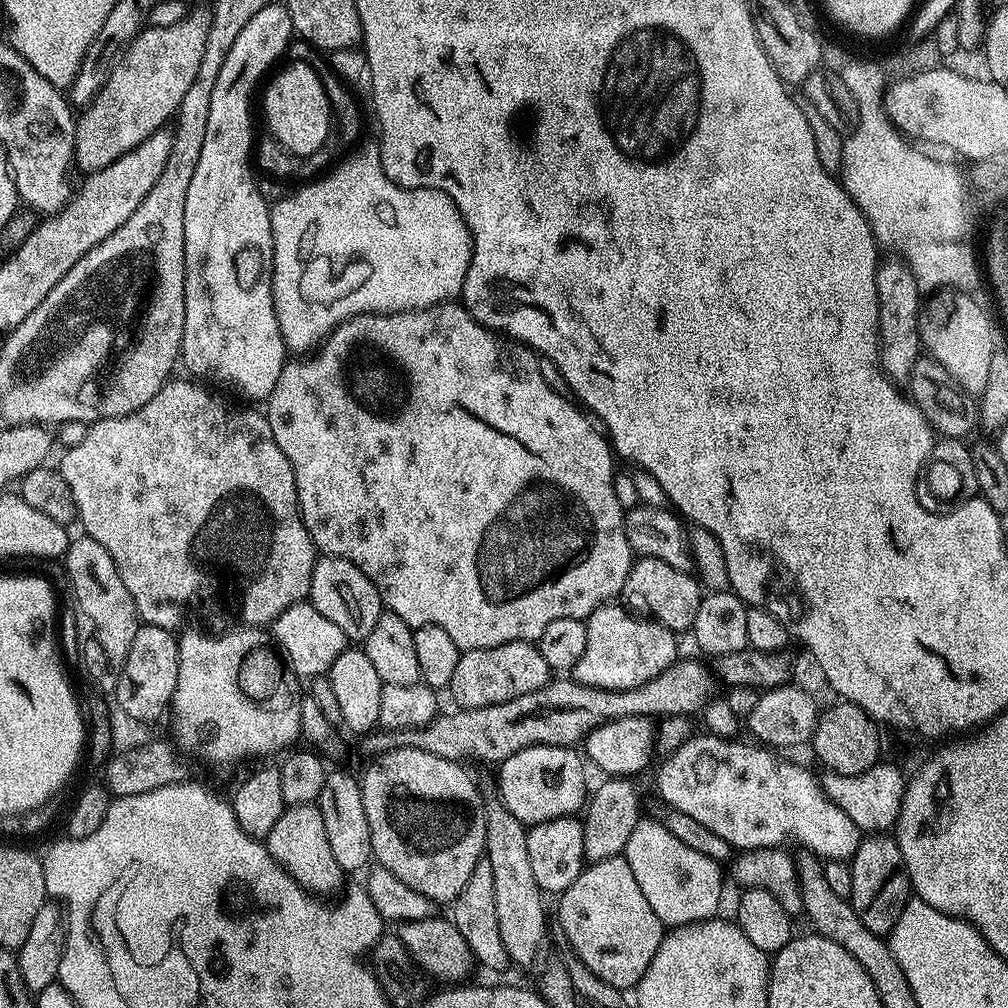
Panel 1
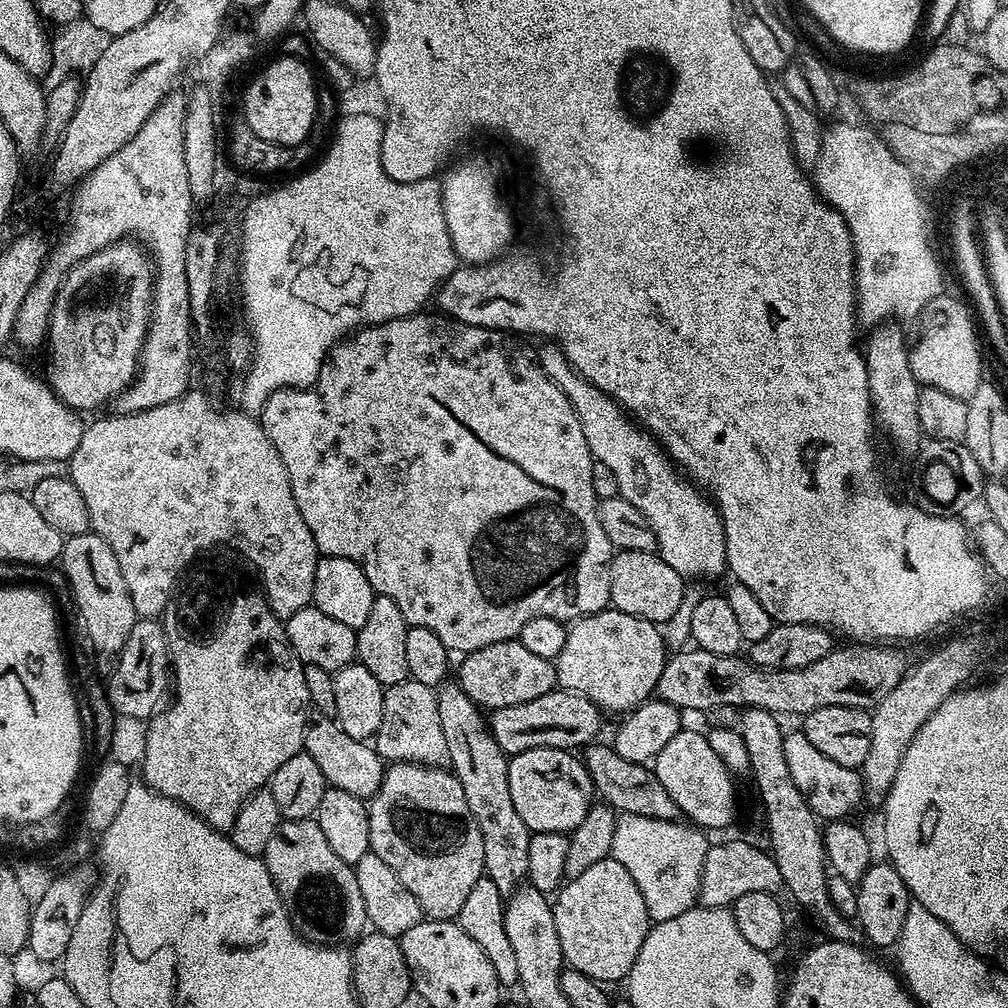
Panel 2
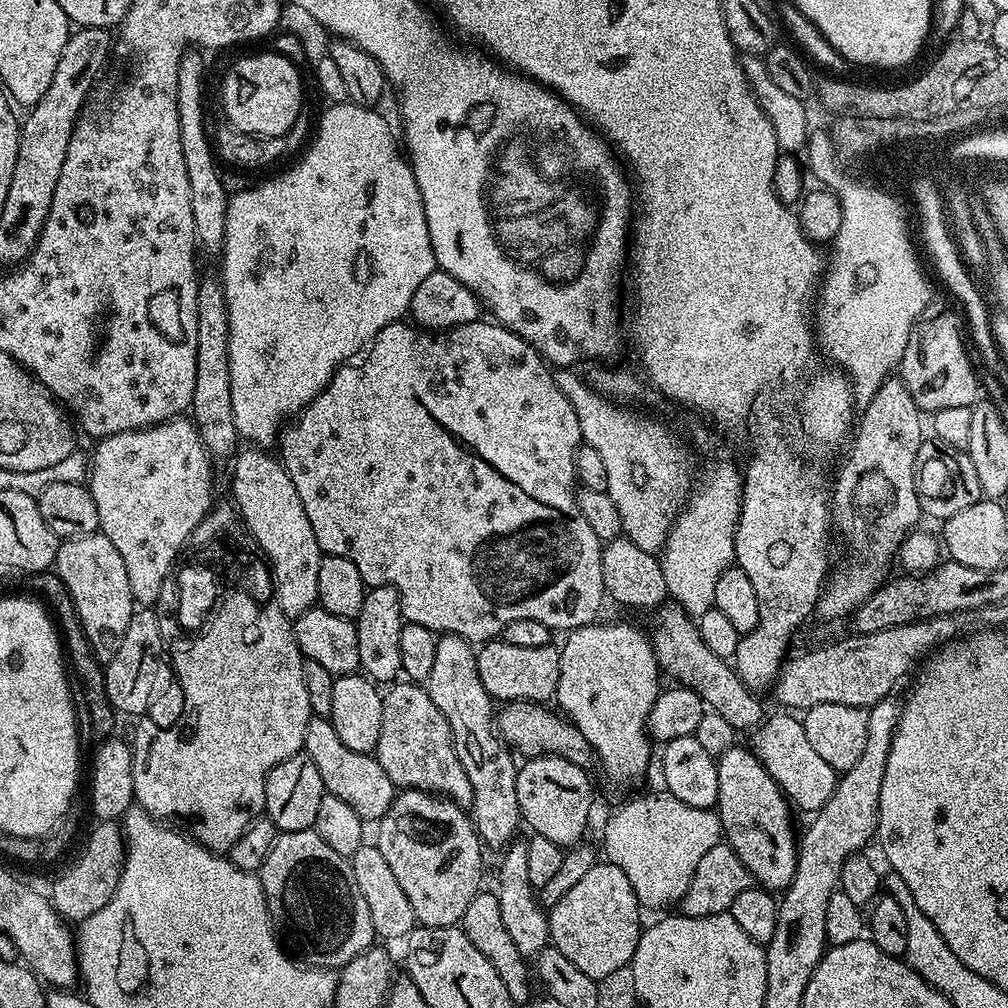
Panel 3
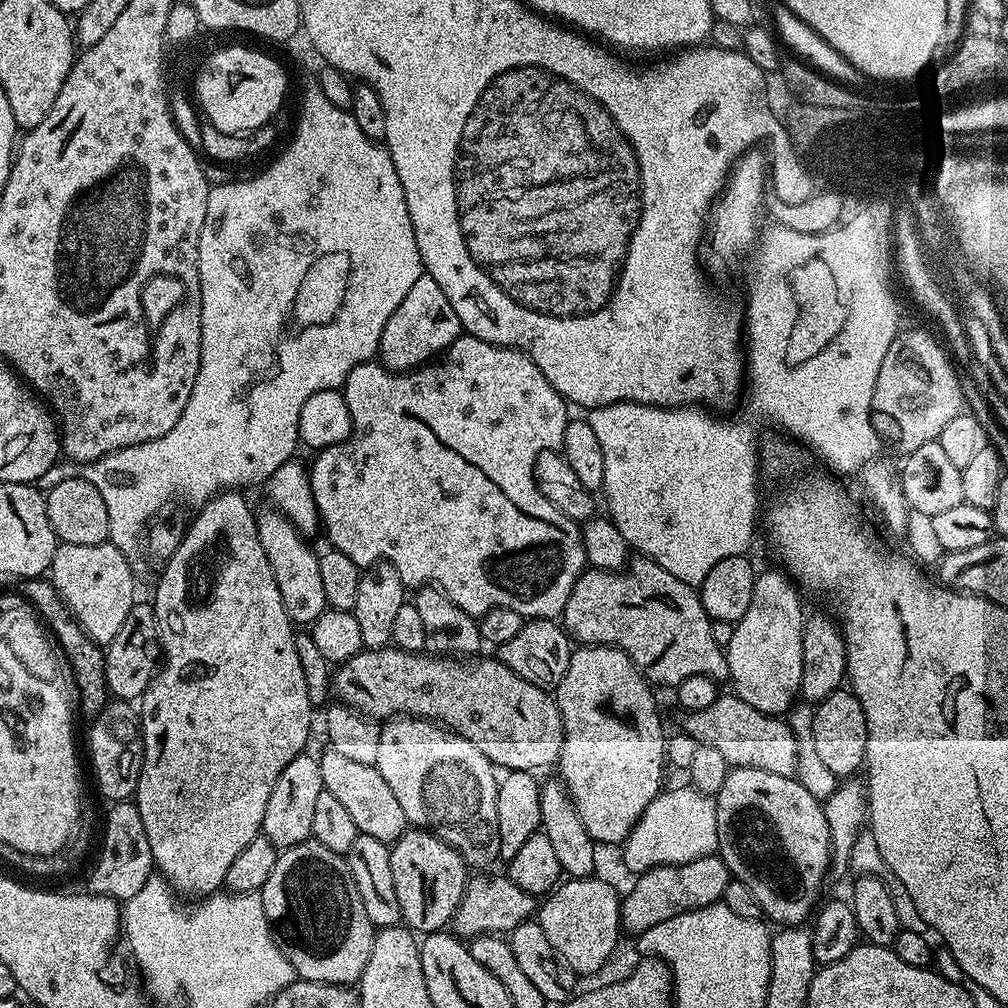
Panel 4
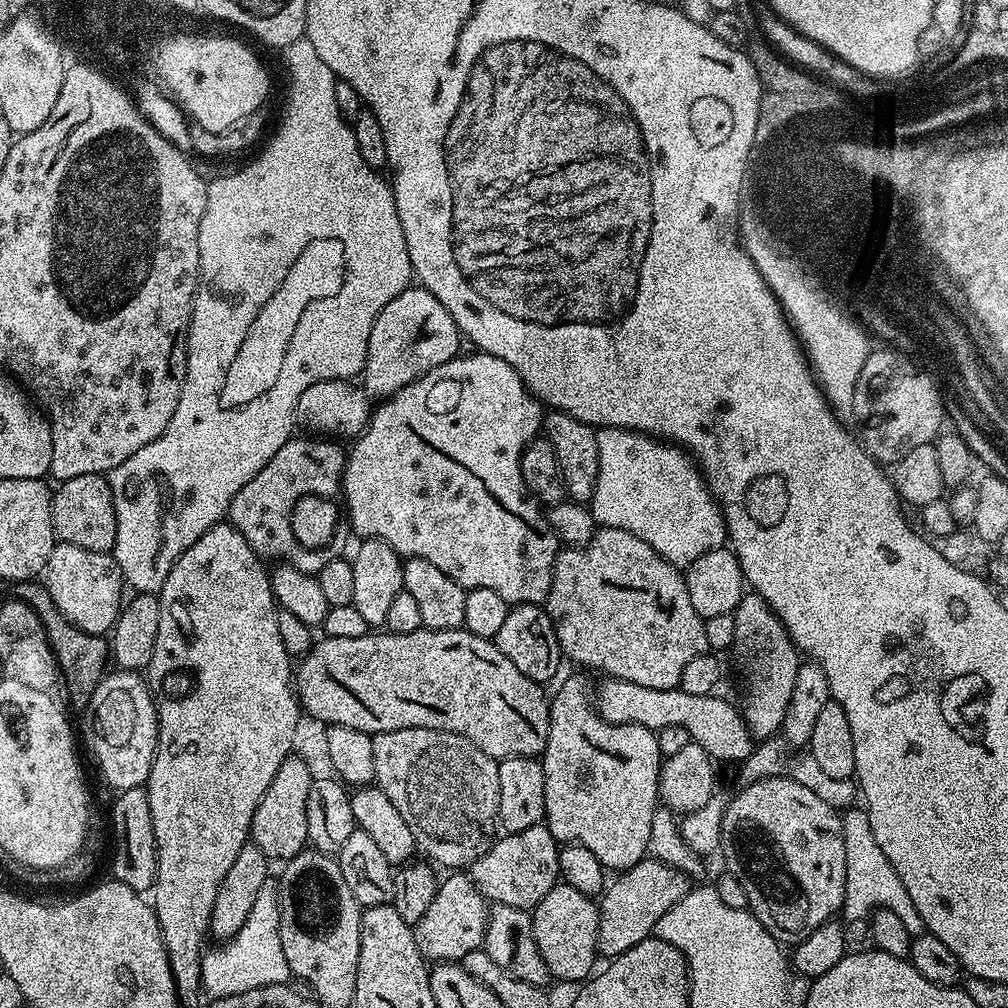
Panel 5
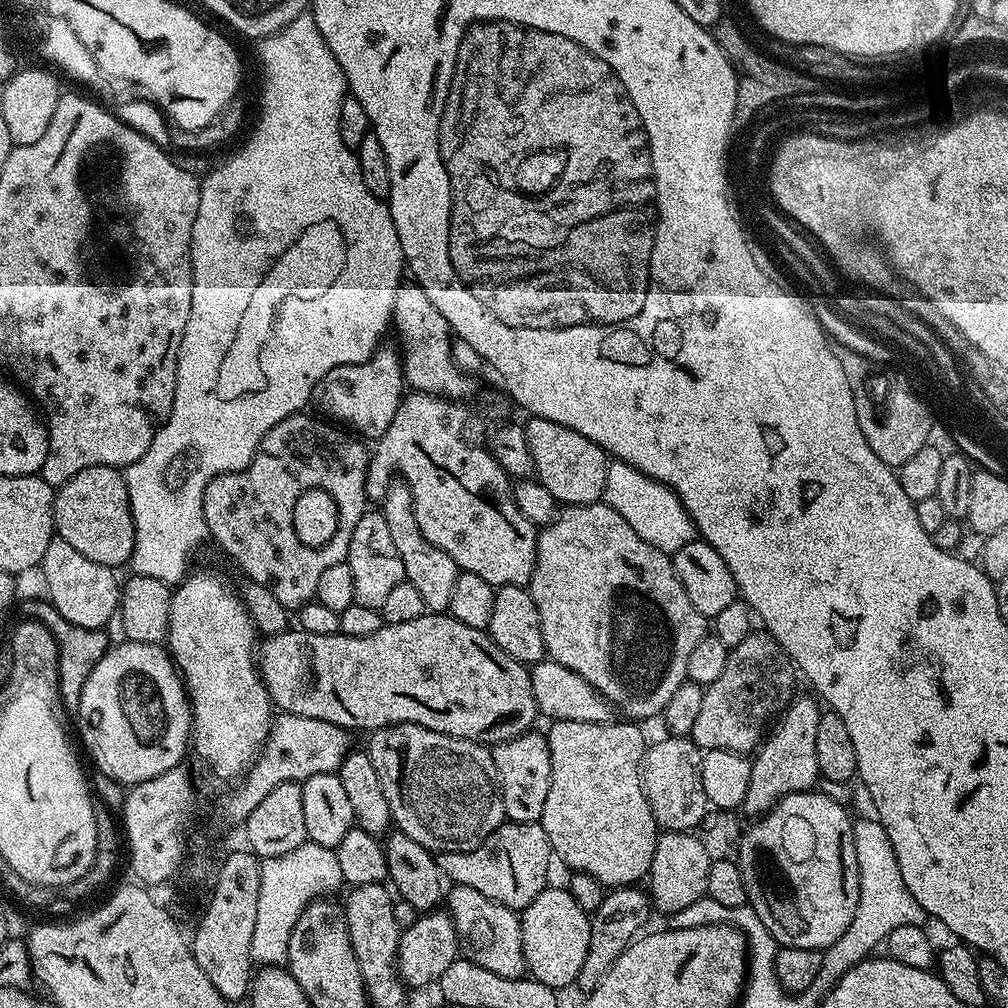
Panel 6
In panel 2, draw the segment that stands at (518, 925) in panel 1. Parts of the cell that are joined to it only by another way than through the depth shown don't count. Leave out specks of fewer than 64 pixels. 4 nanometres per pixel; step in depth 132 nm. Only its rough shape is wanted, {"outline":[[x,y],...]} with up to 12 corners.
{"outline":[[437,691],[450,771],[482,830],[484,875],[505,898],[525,883],[526,822],[509,757],[485,713]]}

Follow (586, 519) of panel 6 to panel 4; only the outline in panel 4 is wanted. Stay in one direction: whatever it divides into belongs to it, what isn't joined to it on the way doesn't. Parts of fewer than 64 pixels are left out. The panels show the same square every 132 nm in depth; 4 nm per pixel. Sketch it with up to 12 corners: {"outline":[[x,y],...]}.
{"outline":[[647,558],[581,572],[562,627],[656,686],[728,676],[693,585]]}

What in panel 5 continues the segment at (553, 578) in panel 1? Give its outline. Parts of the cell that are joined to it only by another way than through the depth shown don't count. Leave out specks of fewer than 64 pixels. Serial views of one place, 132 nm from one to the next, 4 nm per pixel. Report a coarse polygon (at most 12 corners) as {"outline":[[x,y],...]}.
{"outline":[[457,354],[346,452],[357,537],[509,605],[560,537],[520,473],[546,415]]}

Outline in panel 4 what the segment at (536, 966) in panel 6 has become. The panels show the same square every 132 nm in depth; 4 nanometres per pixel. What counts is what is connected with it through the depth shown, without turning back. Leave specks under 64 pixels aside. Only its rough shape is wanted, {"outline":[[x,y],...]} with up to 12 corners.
{"outline":[[568,878],[538,922],[577,977],[622,937],[621,897],[604,880]]}

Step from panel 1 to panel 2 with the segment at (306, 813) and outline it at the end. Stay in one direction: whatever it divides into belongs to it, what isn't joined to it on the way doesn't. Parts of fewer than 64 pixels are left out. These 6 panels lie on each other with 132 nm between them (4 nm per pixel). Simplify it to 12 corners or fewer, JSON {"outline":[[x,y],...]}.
{"outline":[[315,819],[281,822],[262,859],[309,944],[365,935],[356,869]]}

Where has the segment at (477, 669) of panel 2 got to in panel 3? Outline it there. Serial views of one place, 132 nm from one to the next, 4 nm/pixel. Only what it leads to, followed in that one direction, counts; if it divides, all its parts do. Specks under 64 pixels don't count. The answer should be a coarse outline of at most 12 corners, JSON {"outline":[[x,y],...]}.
{"outline":[[479,645],[478,678],[496,702],[548,702],[560,648]]}

